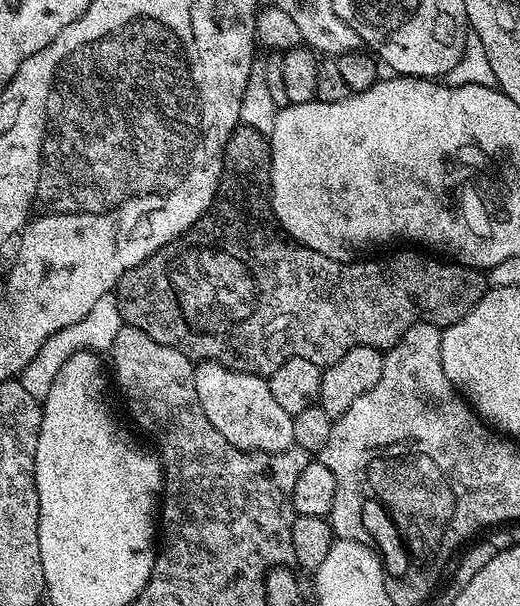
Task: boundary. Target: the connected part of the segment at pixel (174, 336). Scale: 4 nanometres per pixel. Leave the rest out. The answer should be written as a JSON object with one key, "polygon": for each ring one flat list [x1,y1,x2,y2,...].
{"polygon":[[245,126,235,128,228,138,222,166,224,171,218,183,218,193,214,195,214,200,206,213,184,235,177,236,171,244,165,244,160,250,156,250,147,260,140,262,140,266,132,266,128,269,120,278,116,289,118,309,123,321,131,328,144,330,148,338,156,338,156,342,164,346,172,346,198,362,216,360,219,364,237,372,269,378,276,370,280,370,284,362,288,362,288,358,308,358,308,362,325,366,332,362,340,362,340,358,344,358,344,354,348,354,348,350,356,346,372,346,379,350,388,350,414,324,439,326,455,324,461,316,468,314,468,310,476,306,476,302,480,302,480,298,486,296,488,276,485,271,468,268,465,264,457,262,443,262,433,255,423,254,418,250,398,252,391,260,374,260,371,264,341,264,343,262,341,259,325,256,287,238,283,229,276,223,274,210,270,207,270,142,267,133]]}

